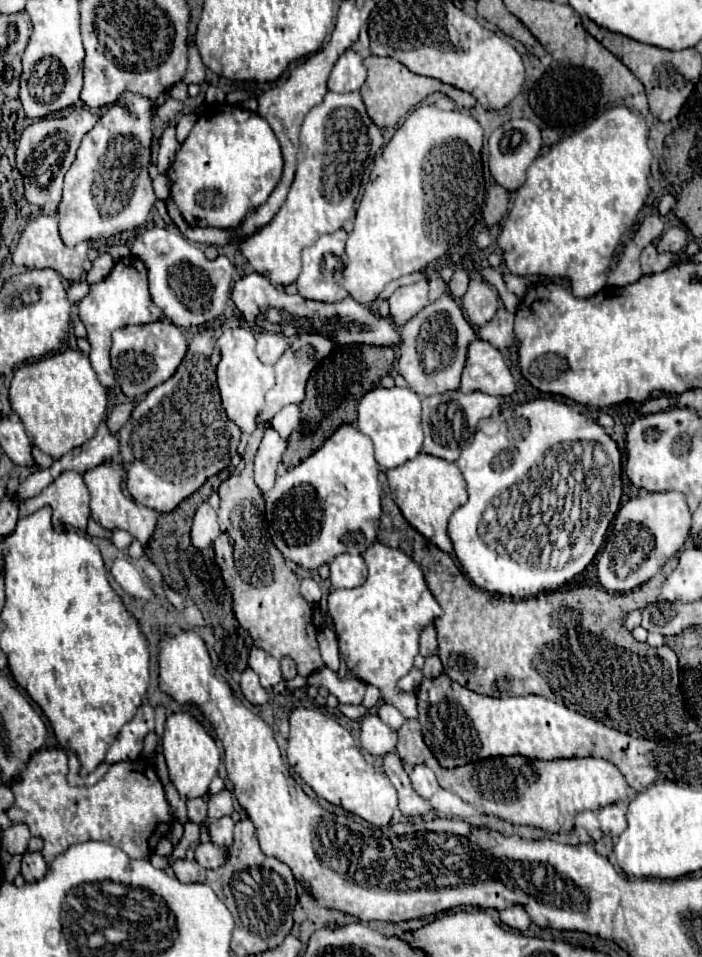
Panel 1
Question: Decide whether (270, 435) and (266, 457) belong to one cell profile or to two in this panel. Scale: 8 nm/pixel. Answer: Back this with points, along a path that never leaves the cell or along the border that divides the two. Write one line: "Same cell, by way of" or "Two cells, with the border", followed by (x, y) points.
Same cell, by way of (268, 446)

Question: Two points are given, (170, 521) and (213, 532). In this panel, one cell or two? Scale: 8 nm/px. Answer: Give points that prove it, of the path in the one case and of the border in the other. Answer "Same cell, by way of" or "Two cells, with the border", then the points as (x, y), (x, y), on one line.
Two cells, with the border (192, 545), (190, 533), (193, 518), (195, 517), (195, 512), (203, 502), (207, 501)

